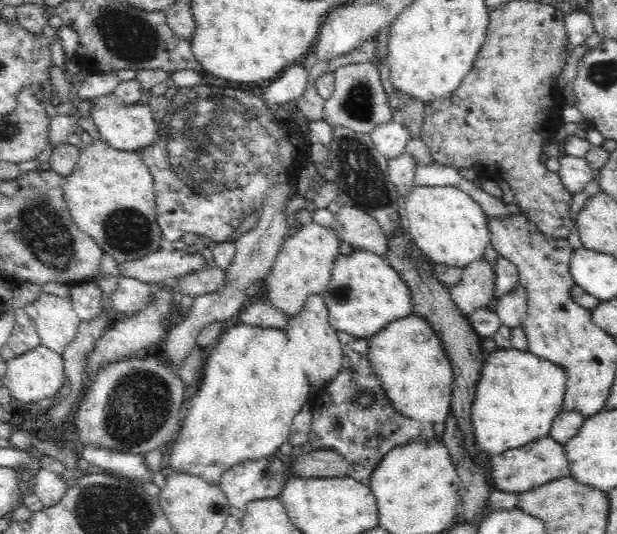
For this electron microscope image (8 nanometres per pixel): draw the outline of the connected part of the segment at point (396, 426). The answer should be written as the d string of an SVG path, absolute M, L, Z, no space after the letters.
M337 332L337 336L342 344L342 372L318 392L318 402L312 402L314 418L312 417L306 448L314 451L334 449L344 455L349 464L348 476L369 486L375 466L390 450L420 439L430 439L433 436L433 424L408 420L389 405L372 372L366 339L354 338L345 332Z

